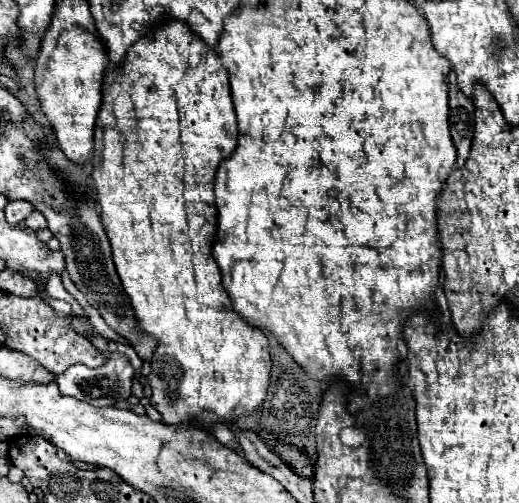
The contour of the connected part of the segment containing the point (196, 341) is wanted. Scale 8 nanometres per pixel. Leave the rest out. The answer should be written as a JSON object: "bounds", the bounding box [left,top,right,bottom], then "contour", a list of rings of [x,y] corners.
{"bounds":[92,19,270,423],"contour":[[[164,19],[162,25],[154,27],[150,33],[146,33],[142,39],[138,39],[134,45],[128,47],[126,57],[124,57],[124,61],[122,61],[120,67],[108,67],[108,69],[106,69],[104,79],[102,79],[102,105],[100,105],[98,119],[96,119],[96,127],[94,127],[94,153],[92,153],[94,171],[92,171],[92,179],[94,179],[94,183],[96,183],[96,199],[98,199],[98,203],[100,203],[102,225],[104,225],[104,229],[106,229],[106,235],[108,235],[110,245],[112,245],[114,265],[116,265],[116,271],[118,271],[118,275],[120,275],[120,281],[122,281],[122,285],[124,285],[124,291],[126,291],[126,295],[130,297],[130,303],[132,303],[132,307],[134,307],[134,313],[136,313],[136,319],[138,319],[138,329],[142,329],[142,331],[146,331],[146,333],[152,333],[152,335],[160,341],[160,345],[158,345],[158,349],[156,349],[156,353],[154,353],[154,359],[152,359],[152,363],[150,363],[152,373],[148,375],[148,379],[150,379],[150,387],[152,387],[152,407],[162,415],[162,419],[164,419],[166,423],[194,423],[196,419],[198,419],[198,421],[206,421],[206,423],[232,423],[232,421],[236,421],[240,415],[250,413],[250,411],[254,411],[256,407],[260,407],[262,399],[266,397],[266,387],[270,385],[268,337],[266,337],[266,333],[264,333],[260,327],[252,327],[250,323],[246,323],[246,321],[232,309],[232,301],[230,301],[226,289],[222,287],[220,269],[218,269],[218,265],[216,265],[216,261],[214,261],[214,257],[212,257],[212,247],[214,247],[216,231],[218,231],[218,211],[216,211],[216,201],[214,201],[214,179],[216,179],[216,171],[218,171],[220,163],[234,153],[234,149],[236,149],[236,139],[238,139],[236,113],[234,113],[234,107],[232,107],[232,95],[230,95],[230,87],[228,87],[228,71],[226,71],[226,67],[222,65],[220,55],[218,55],[214,49],[206,47],[206,43],[204,43],[196,33],[192,33],[192,29],[190,29],[184,21],[180,21],[180,19]]]}

